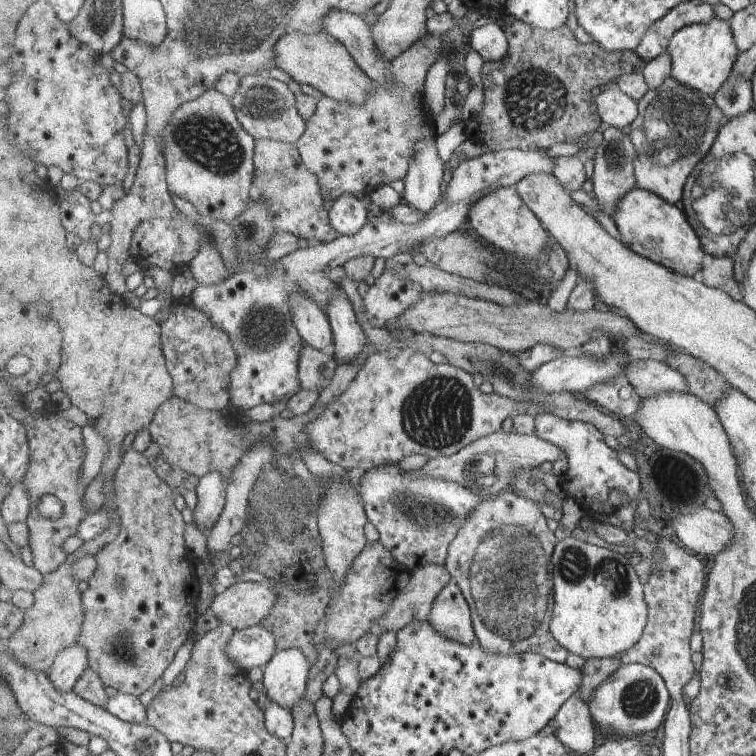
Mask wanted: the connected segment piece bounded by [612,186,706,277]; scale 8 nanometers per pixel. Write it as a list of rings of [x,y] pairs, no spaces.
[[[637,186],[620,200],[612,218],[622,236],[622,242],[642,257],[690,277],[703,270],[706,254],[703,241],[688,221],[681,205],[671,204],[656,192]]]

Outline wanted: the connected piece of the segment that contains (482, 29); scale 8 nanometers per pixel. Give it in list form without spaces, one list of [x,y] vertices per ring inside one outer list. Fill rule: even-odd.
[[[496,20],[477,27],[469,34],[471,48],[475,49],[486,61],[500,61],[510,49],[509,33],[503,30]]]

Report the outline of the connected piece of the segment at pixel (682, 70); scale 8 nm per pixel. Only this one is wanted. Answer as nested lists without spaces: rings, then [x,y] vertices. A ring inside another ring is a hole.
[[[713,17],[709,22],[686,26],[671,39],[668,50],[672,56],[674,81],[696,92],[713,97],[732,75],[734,64],[740,55],[730,21]]]

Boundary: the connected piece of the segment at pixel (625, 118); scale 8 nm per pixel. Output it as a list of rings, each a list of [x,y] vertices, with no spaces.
[[[616,85],[606,88],[594,102],[601,120],[611,127],[625,128],[631,126],[637,116],[637,101],[625,94]]]

